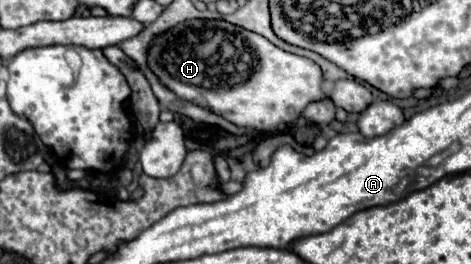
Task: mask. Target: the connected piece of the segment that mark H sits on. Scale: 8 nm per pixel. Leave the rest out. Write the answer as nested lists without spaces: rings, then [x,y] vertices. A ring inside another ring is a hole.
[[[224,20],[180,22],[178,26],[154,38],[148,54],[148,64],[154,70],[154,74],[162,80],[162,84],[166,84],[178,98],[208,108],[210,112],[226,118],[236,126],[268,134],[274,134],[274,130],[290,126],[312,100],[324,100],[326,96],[326,92],[322,90],[324,74],[316,62],[284,52],[272,42],[268,42],[264,36],[228,24]]]

